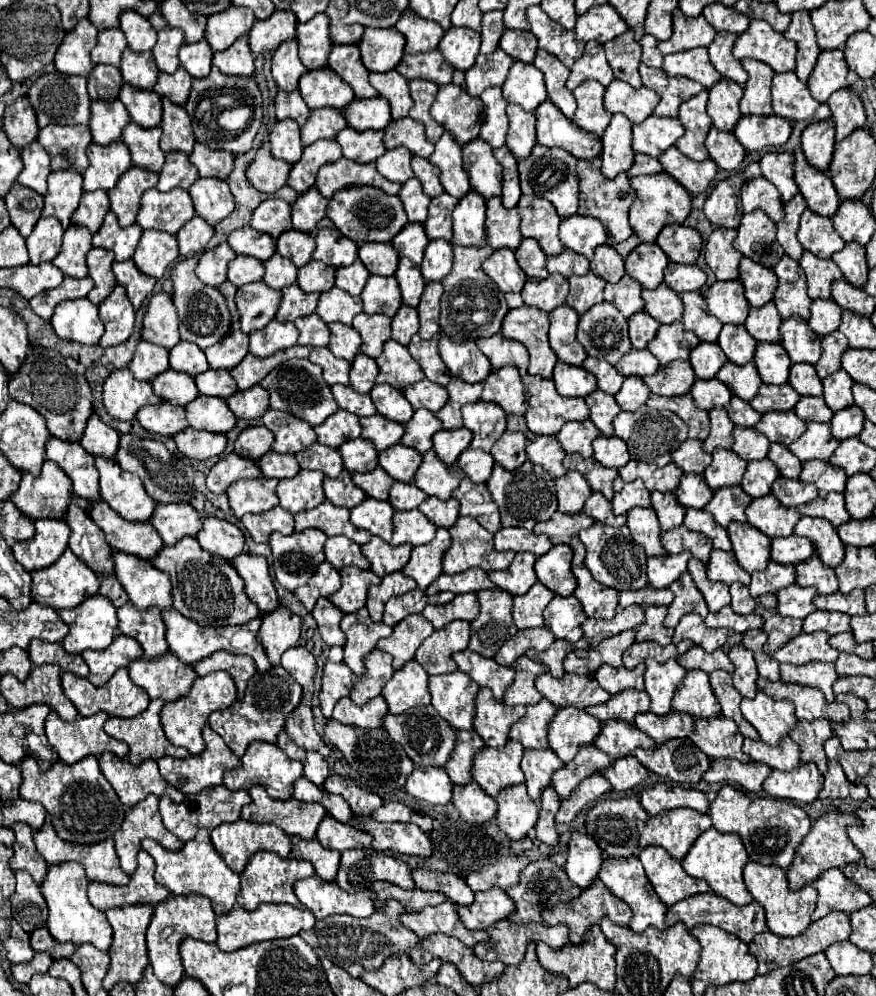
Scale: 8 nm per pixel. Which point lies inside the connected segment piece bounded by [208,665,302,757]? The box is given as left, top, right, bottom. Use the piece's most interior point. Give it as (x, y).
(270, 696)

